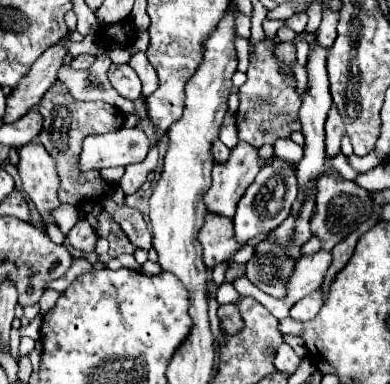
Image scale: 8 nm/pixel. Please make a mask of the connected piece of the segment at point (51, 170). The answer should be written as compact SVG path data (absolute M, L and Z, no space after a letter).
M29 143L19 149L19 175L23 183L23 191L35 203L37 211L45 219L45 231L55 243L63 243L65 235L53 223L51 213L61 205L57 191L59 191L59 173L55 171L55 161L47 155L41 143Z

